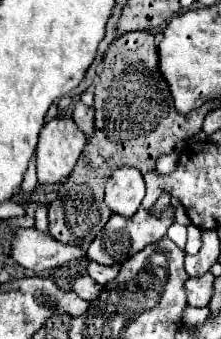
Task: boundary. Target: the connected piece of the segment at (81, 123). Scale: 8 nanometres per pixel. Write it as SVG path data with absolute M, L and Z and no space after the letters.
M77 101L71 117L73 117L73 121L77 123L77 127L81 127L83 133L87 133L87 135L93 133L93 121L95 121L95 119L93 119L93 109L91 109L91 107L87 107L87 105L83 105L81 101Z

